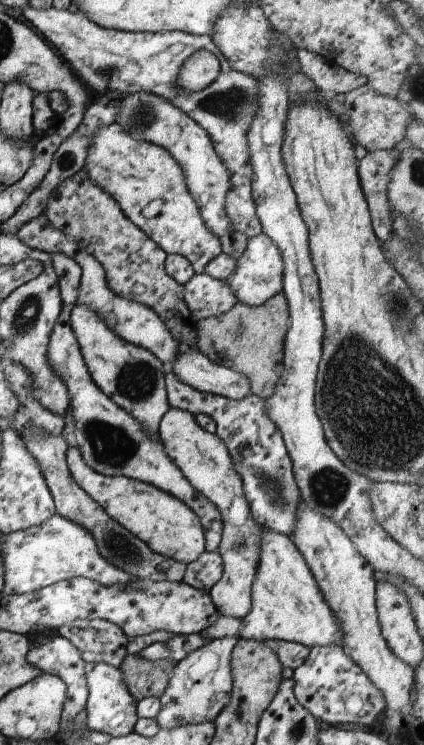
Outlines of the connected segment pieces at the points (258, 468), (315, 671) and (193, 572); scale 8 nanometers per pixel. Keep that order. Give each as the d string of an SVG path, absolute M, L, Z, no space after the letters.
M167 371L165 376L168 404L196 416L205 413L216 424L216 436L230 452L234 468L242 476L244 494L250 504L251 516L265 529L291 535L298 520L298 504L301 501L295 482L293 464L287 452L280 428L270 420L266 402L255 395L242 400L199 392L194 386L184 384L182 378Z
M340 646L314 647L302 666L293 670L296 700L324 724L362 724L377 729L386 698Z
M205 551L200 558L186 565L183 582L192 588L209 592L223 576L223 561L216 551Z

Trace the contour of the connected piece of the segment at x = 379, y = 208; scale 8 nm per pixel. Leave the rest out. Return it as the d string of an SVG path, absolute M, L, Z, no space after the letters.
M397 147L391 150L368 151L357 164L357 174L369 207L372 229L382 248L386 248L393 235L387 188L392 170L398 162L398 152L400 149Z

